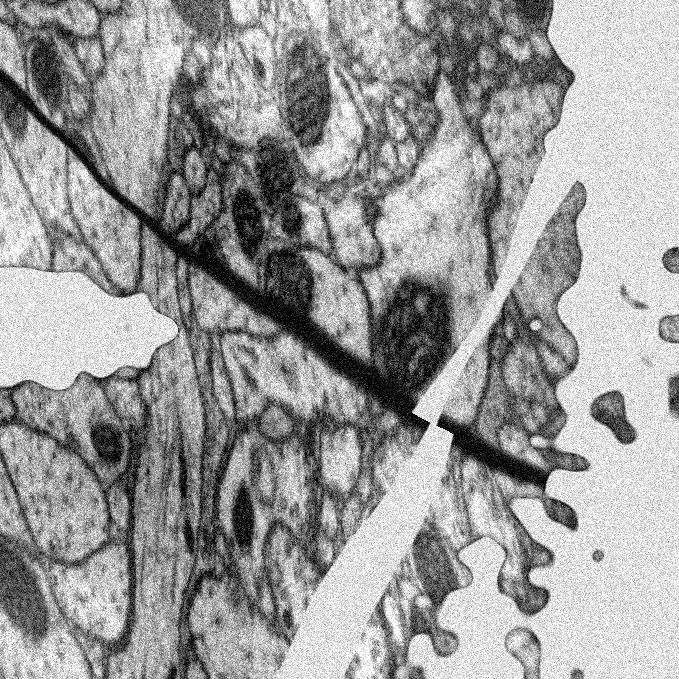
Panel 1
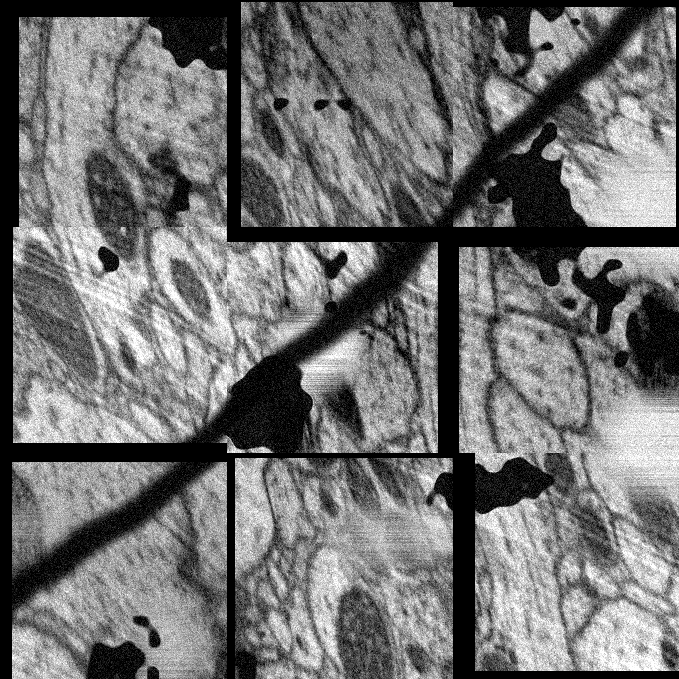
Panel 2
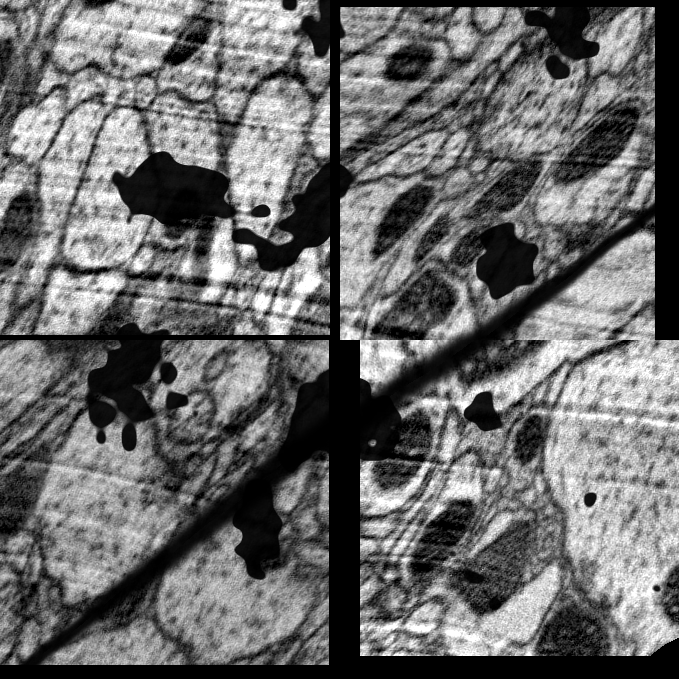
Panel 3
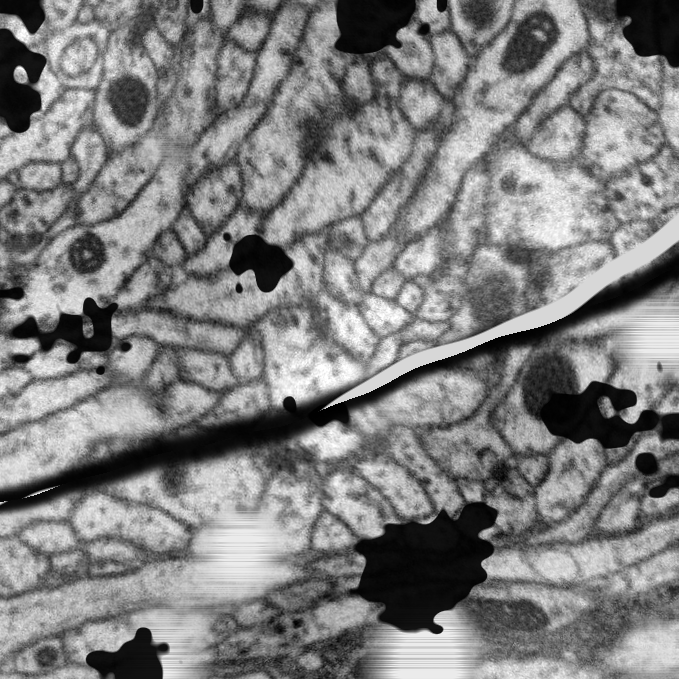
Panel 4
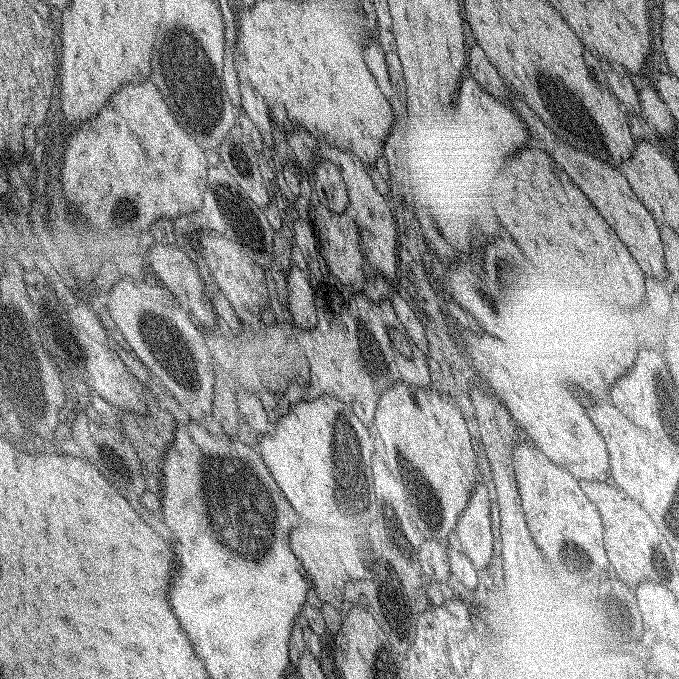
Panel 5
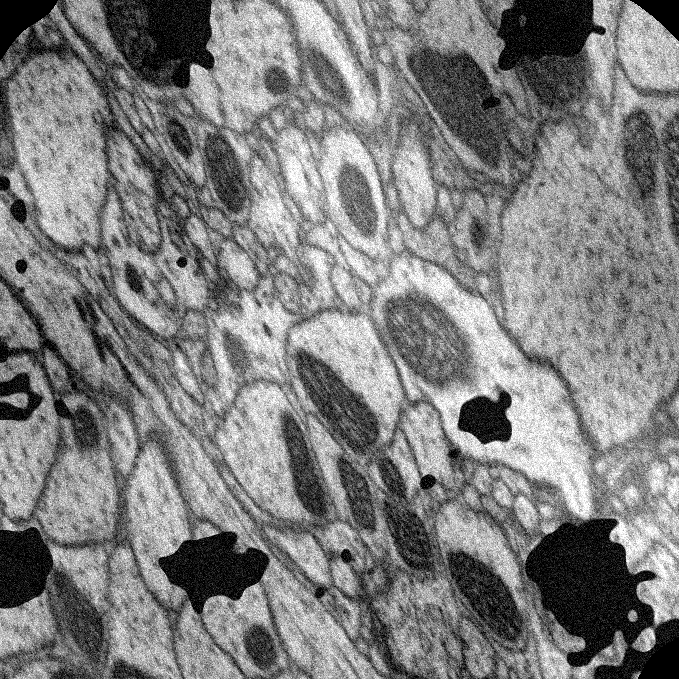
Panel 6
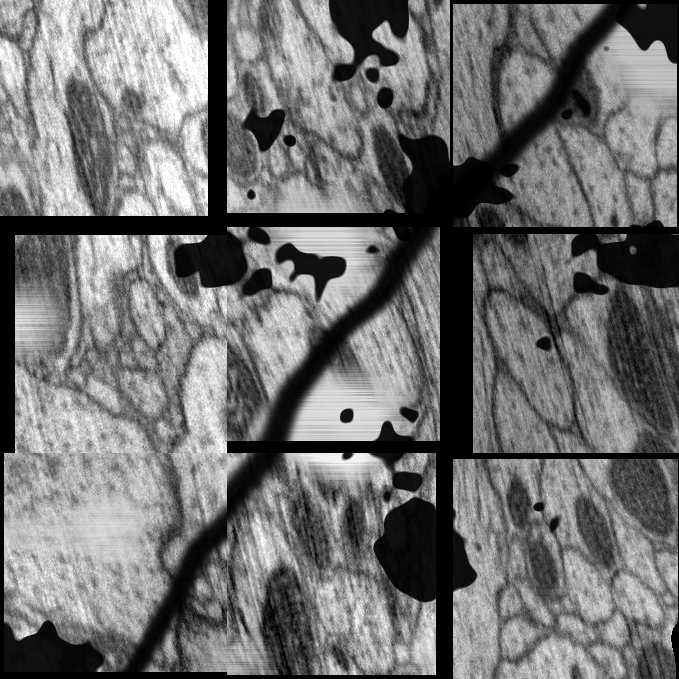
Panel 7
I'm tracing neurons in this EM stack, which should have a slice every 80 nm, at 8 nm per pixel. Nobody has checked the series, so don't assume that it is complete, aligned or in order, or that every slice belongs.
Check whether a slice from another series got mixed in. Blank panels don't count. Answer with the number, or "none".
4

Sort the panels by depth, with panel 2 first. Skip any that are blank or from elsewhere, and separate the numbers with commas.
2, 7, 1, 6, 5, 3

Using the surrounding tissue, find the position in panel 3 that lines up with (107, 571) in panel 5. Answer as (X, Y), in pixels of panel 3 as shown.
(611, 398)

